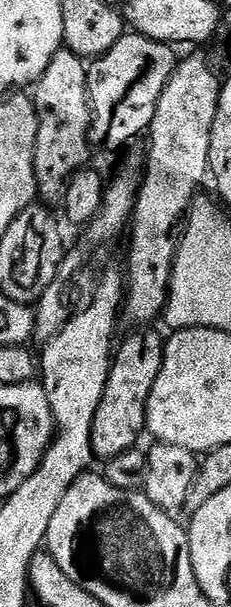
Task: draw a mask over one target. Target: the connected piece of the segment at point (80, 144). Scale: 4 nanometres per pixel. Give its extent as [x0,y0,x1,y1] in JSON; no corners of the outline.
[34,48,93,203]

